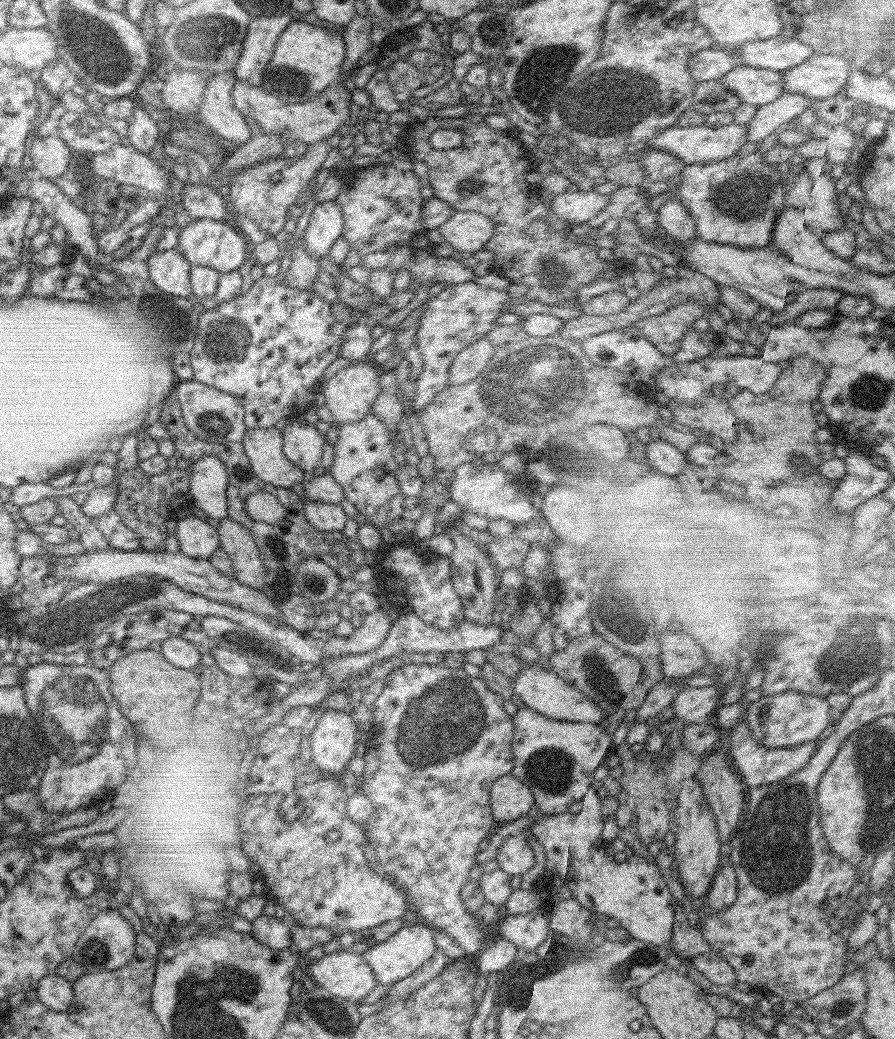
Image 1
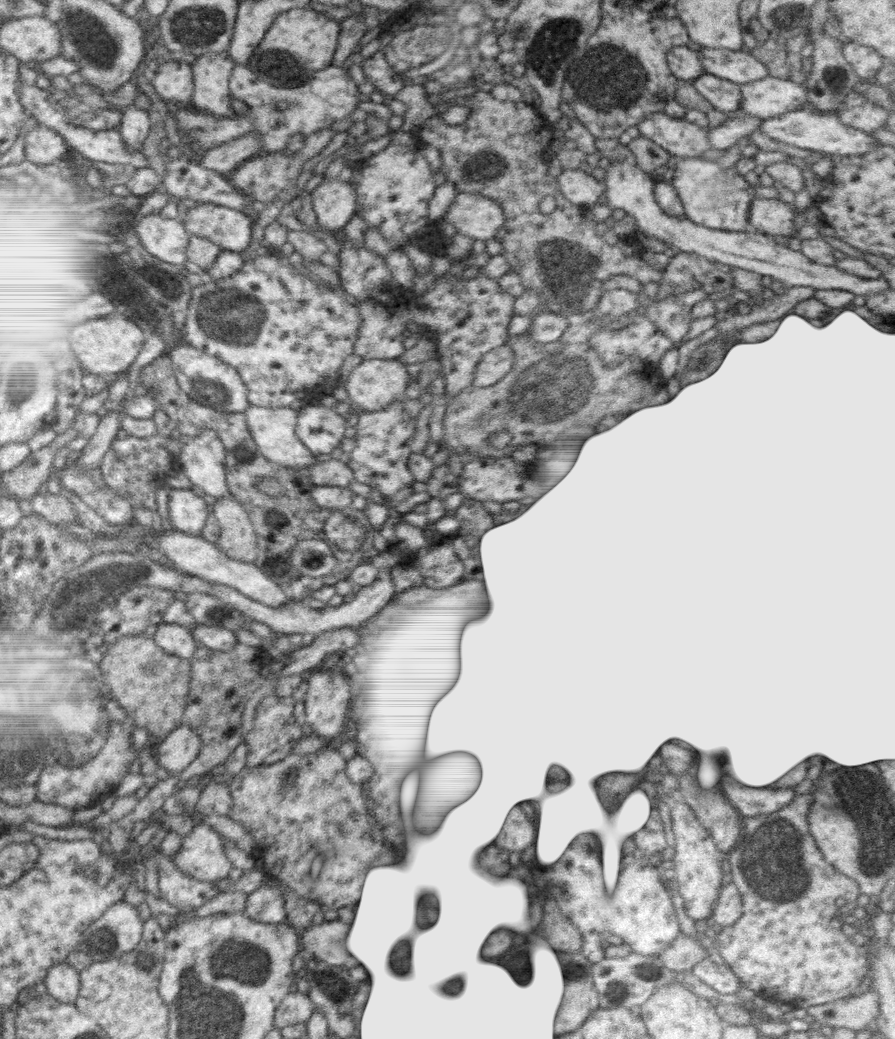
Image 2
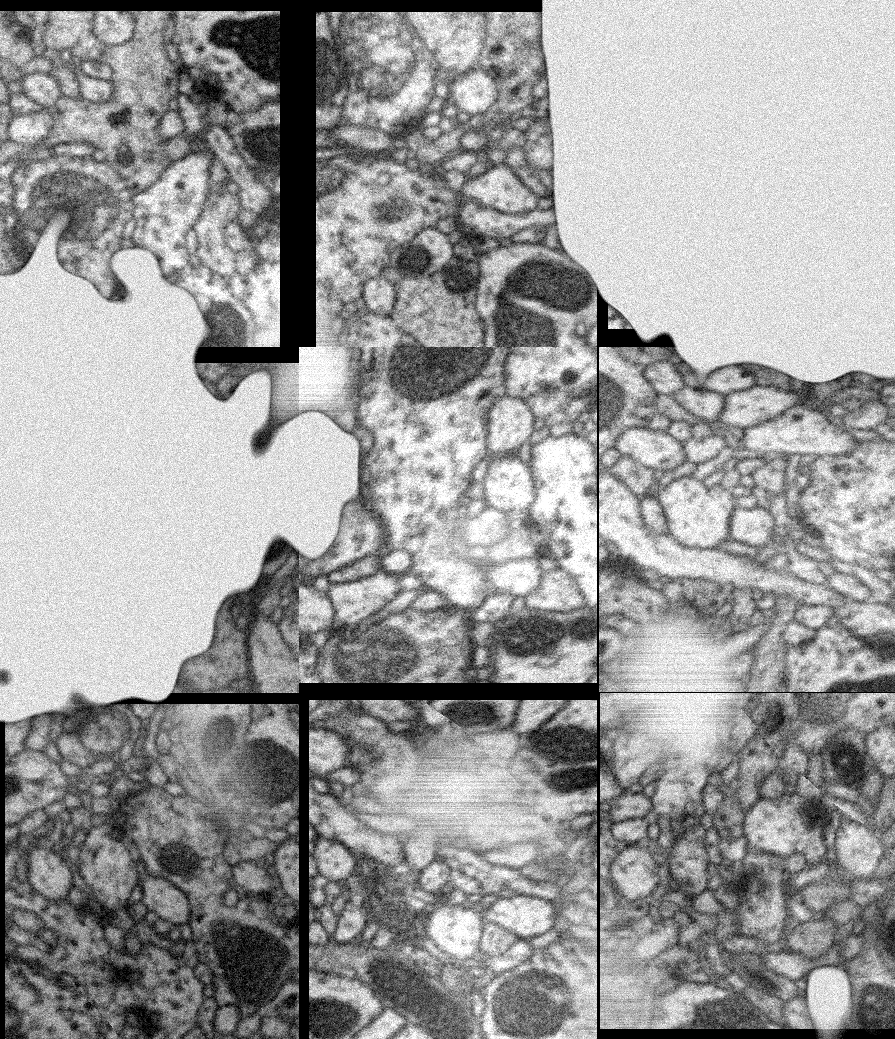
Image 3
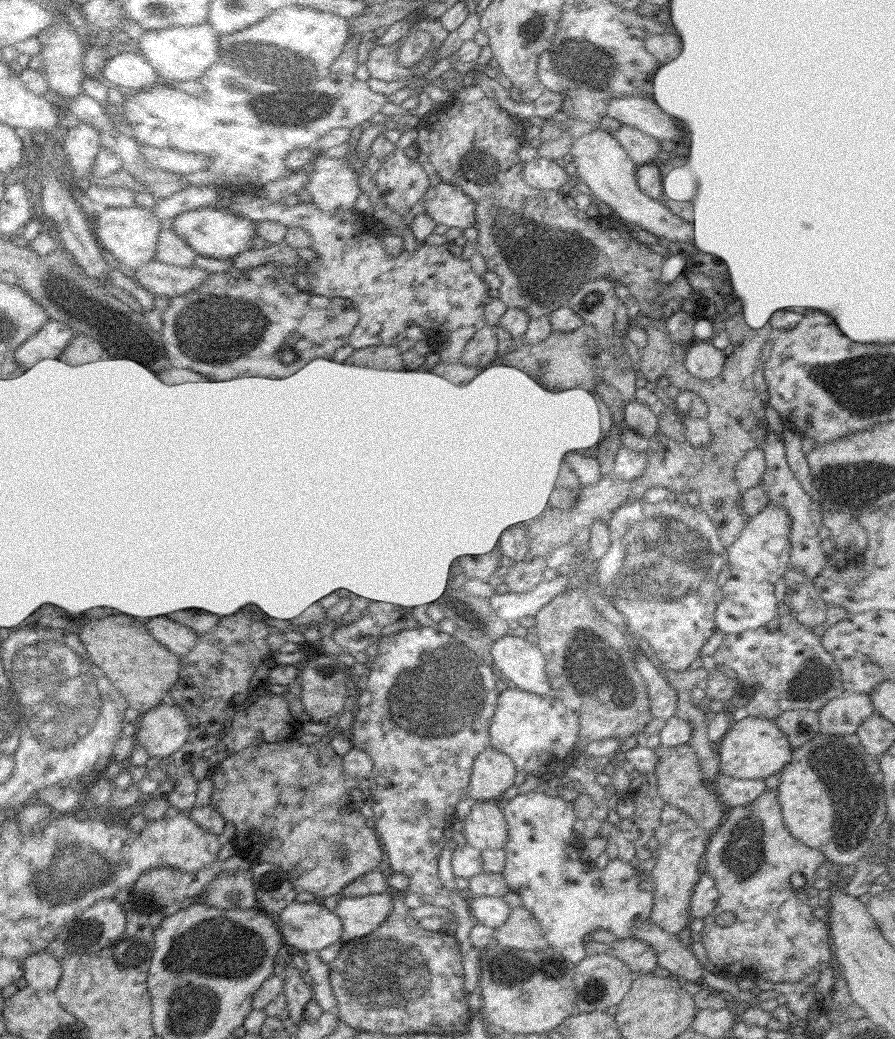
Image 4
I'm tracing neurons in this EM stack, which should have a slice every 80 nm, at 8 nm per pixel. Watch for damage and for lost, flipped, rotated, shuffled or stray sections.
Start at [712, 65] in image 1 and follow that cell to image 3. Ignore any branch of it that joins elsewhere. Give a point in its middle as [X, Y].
[665, 376]

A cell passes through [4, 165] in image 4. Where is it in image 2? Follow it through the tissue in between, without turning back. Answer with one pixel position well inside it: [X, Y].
[44, 146]

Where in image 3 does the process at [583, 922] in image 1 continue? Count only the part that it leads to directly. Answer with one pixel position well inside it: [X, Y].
[557, 593]

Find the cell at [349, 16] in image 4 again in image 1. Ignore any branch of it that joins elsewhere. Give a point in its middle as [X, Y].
[259, 48]

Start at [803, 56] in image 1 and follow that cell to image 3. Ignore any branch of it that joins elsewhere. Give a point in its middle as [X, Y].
[722, 377]

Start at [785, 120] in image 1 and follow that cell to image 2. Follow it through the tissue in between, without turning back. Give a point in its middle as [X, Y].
[725, 137]

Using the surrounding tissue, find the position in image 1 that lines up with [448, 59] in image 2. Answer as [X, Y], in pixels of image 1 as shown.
[438, 86]

